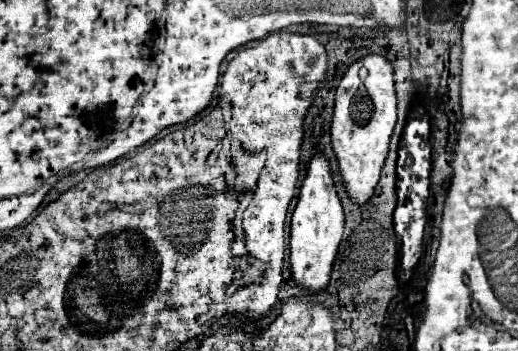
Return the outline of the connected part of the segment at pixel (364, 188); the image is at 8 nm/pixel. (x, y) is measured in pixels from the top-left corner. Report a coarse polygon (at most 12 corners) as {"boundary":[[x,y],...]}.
{"boundary":[[381,56],[349,66],[331,146],[347,196],[365,206],[397,122]]}

